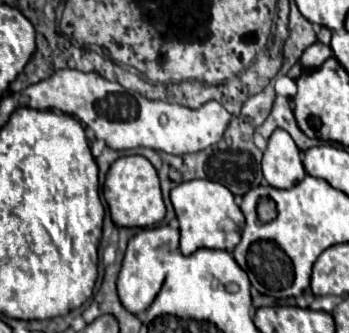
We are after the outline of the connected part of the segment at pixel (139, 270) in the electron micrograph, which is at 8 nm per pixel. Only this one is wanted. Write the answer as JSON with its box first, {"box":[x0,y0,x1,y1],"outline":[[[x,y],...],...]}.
{"box":[118,224,180,314],"outline":[[[168,224],[142,228],[136,236],[130,238],[128,250],[126,250],[126,256],[122,262],[122,270],[118,274],[118,296],[120,296],[122,304],[126,306],[126,310],[130,310],[132,314],[142,314],[152,304],[152,300],[160,292],[160,286],[166,276],[162,256],[166,252],[176,250],[178,240],[180,240],[180,232]]]}

